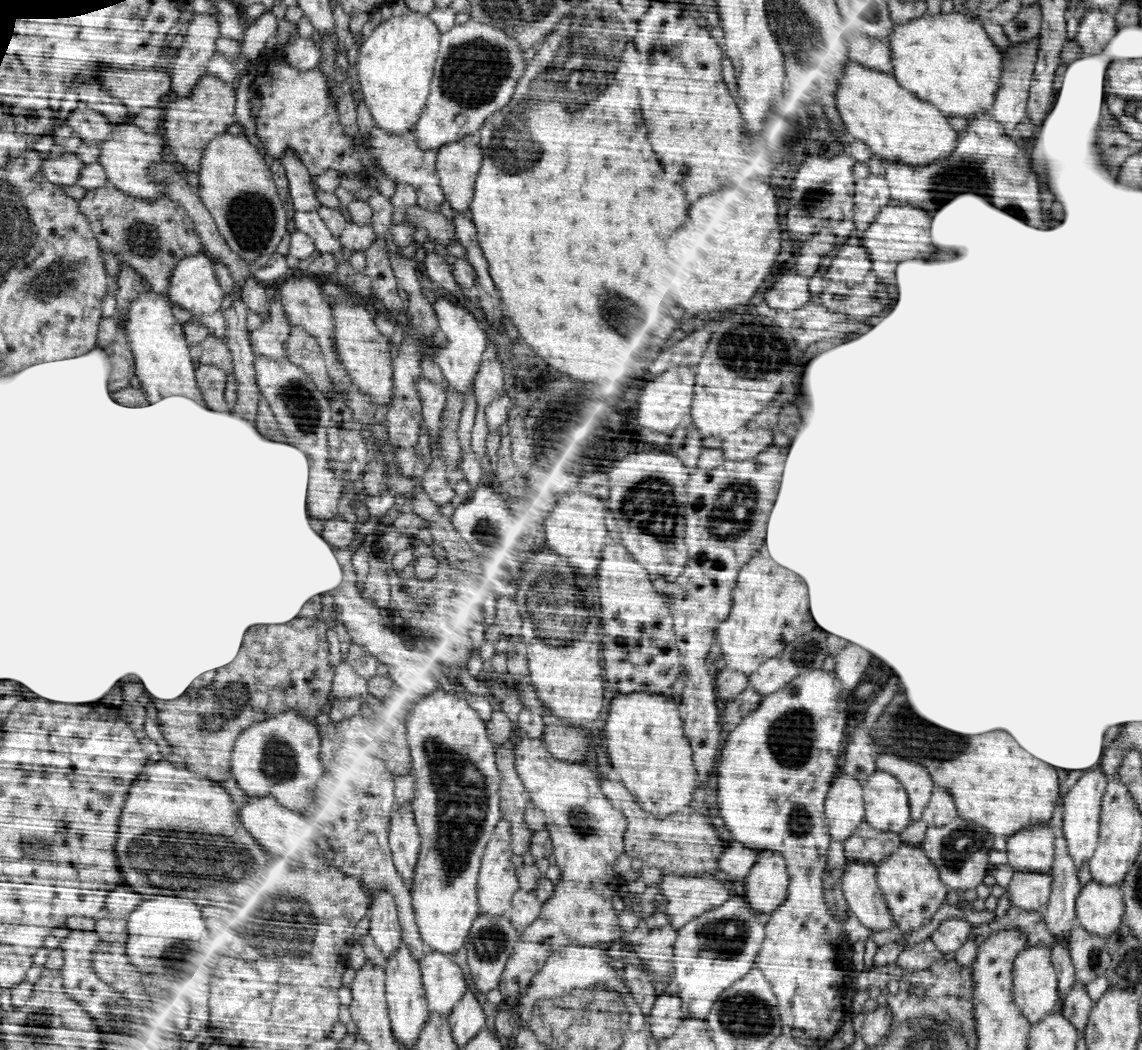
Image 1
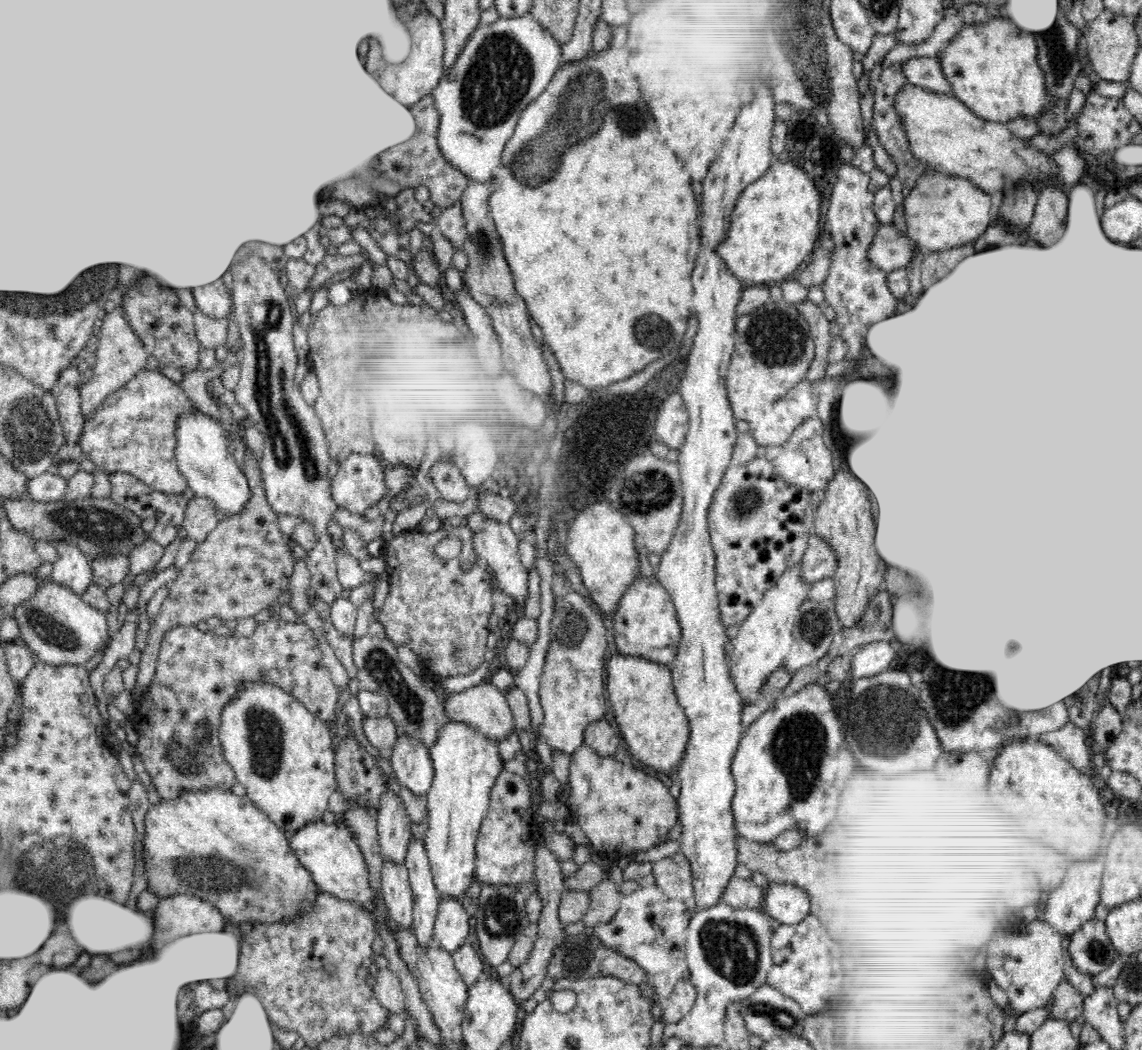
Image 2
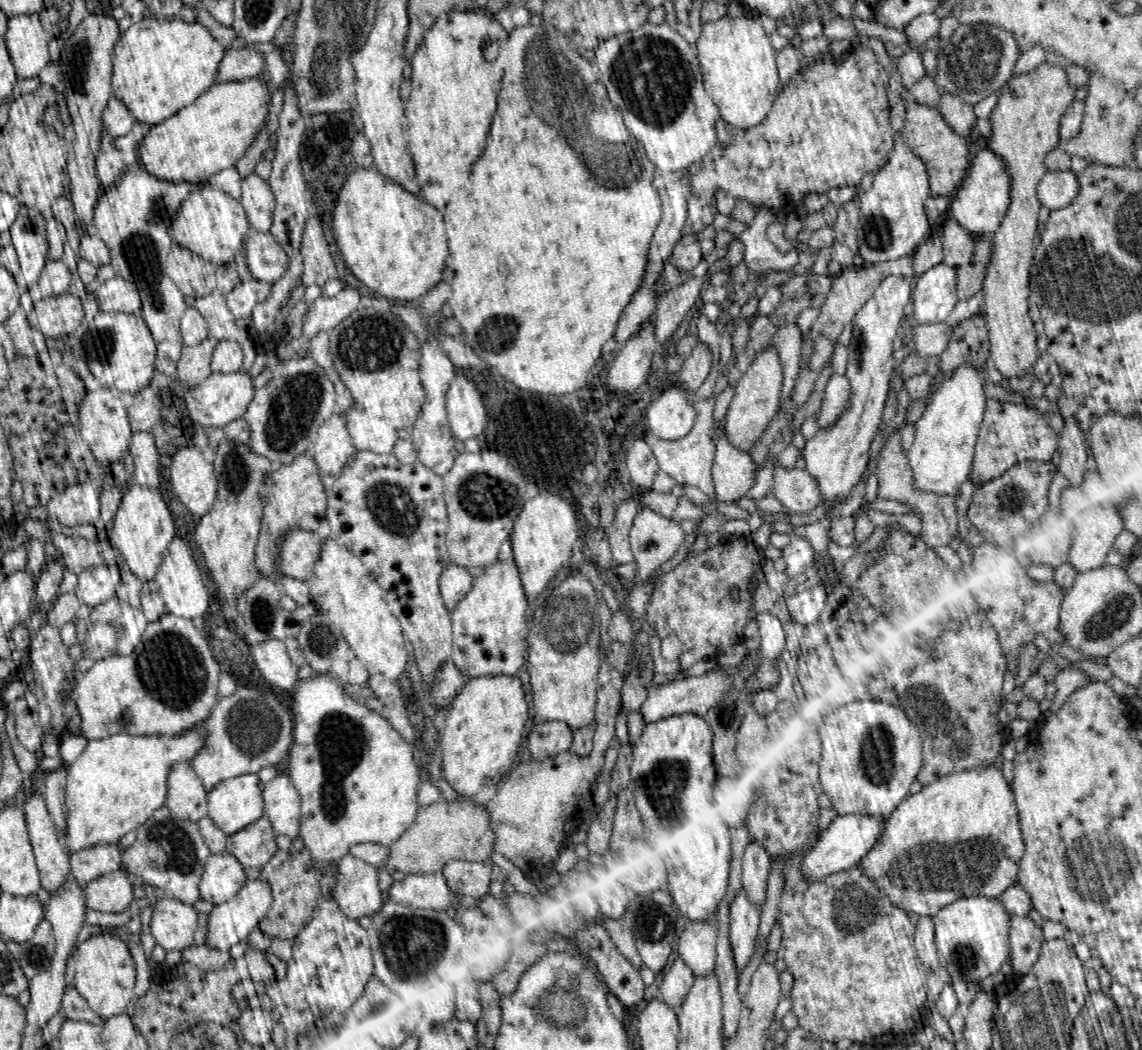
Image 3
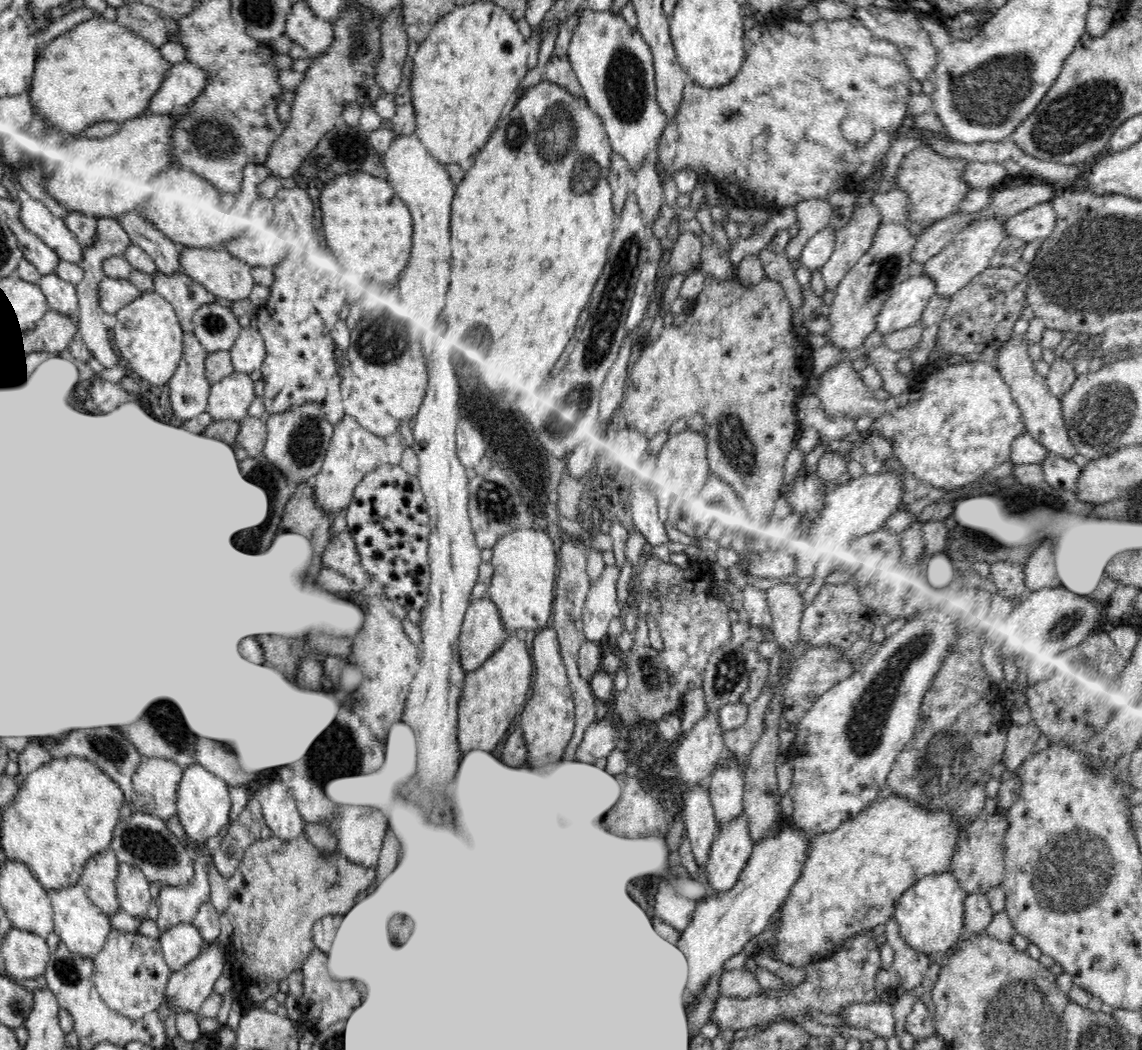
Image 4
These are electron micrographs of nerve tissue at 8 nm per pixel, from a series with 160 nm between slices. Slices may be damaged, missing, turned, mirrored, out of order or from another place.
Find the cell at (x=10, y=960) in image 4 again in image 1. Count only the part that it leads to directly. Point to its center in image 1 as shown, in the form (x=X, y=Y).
(x=1100, y=909)

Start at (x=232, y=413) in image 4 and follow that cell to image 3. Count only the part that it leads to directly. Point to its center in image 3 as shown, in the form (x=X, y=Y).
(x=223, y=398)

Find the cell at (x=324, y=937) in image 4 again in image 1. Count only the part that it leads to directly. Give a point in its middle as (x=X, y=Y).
(x=766, y=888)

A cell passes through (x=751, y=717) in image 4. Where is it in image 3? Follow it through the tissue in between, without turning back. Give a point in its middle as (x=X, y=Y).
(x=753, y=737)

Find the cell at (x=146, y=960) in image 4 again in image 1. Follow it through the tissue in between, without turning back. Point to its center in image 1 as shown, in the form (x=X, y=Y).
(x=1034, y=986)

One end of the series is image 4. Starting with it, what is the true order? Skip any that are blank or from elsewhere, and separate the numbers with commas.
4, 2, 3, 1

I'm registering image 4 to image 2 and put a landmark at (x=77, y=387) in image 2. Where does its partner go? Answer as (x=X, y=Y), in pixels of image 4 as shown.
(x=1055, y=388)

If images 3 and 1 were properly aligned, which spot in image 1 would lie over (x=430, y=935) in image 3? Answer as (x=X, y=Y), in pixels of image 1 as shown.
(x=701, y=938)

